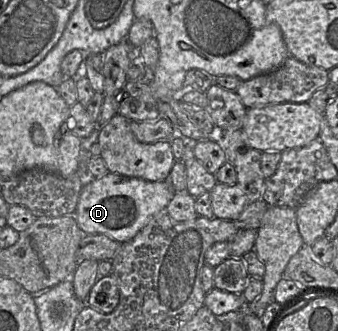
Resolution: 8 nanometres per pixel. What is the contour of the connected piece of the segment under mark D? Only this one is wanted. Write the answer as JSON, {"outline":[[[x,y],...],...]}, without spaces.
{"outline":[[[108,173],[86,182],[79,194],[74,217],[79,228],[88,234],[102,234],[123,243],[131,240],[175,195],[170,183],[150,182],[135,177]]]}

